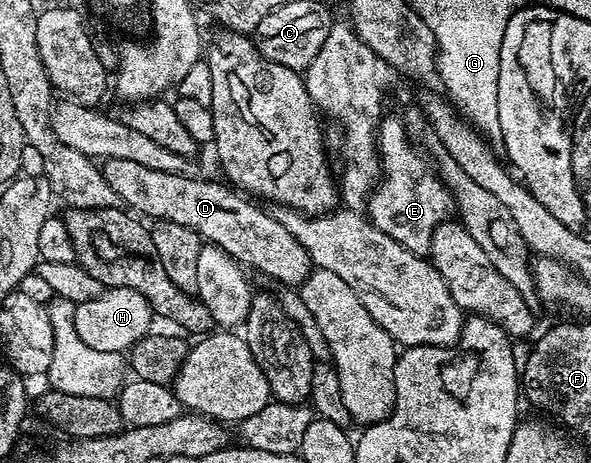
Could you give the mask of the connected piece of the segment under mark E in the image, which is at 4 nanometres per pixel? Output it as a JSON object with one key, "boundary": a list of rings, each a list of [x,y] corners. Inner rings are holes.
{"boundary":[[[385,116],[376,133],[382,180],[366,202],[366,216],[378,231],[390,235],[412,253],[428,253],[434,231],[454,213],[452,193],[434,168],[433,162],[414,144],[401,118]]]}

